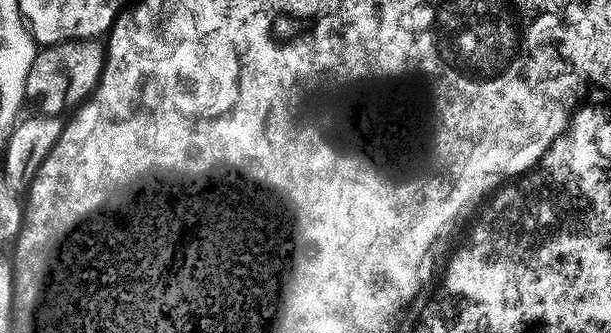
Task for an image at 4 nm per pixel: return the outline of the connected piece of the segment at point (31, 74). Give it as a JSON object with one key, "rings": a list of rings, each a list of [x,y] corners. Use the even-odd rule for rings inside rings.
{"rings":[[[101,39],[65,40],[59,44],[47,44],[36,54],[32,70],[28,70],[26,98],[43,116],[62,116],[65,108],[73,109],[82,103],[102,77],[106,61],[106,49]]]}

